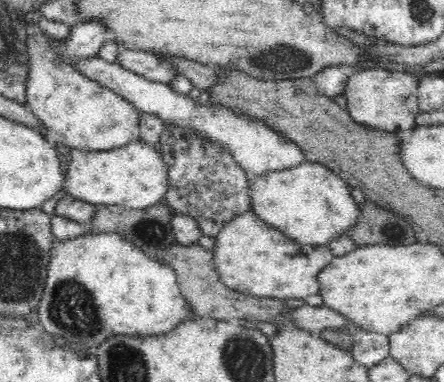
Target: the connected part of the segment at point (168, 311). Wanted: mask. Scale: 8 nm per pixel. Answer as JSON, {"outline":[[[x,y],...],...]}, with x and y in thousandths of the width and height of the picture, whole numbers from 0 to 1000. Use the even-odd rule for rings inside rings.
{"outline":[[[194,605],[185,618],[124,628],[110,654],[108,723],[88,788],[88,840],[140,895],[209,908],[232,898],[245,877],[358,877],[390,861],[428,819],[390,699],[327,662],[268,607]]]}

